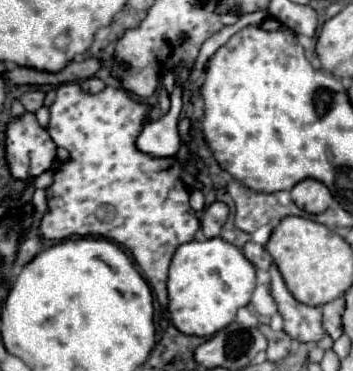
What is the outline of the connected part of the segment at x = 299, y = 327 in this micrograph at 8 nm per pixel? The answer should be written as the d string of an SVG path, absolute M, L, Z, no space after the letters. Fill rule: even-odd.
M271 263L269 267L269 275L271 275L271 295L283 317L283 331L291 339L303 343L317 343L321 337L325 337L325 329L321 323L321 309L299 303L285 287L275 263Z

